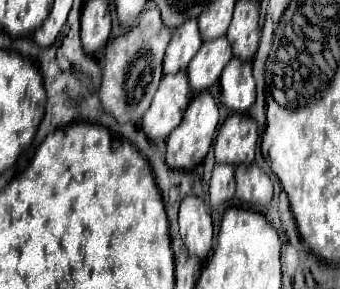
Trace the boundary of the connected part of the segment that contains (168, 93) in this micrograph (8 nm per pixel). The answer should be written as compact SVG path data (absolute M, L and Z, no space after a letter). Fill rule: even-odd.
M185 73L165 75L153 97L151 107L143 115L143 131L151 141L165 141L181 123L191 101L191 89Z

